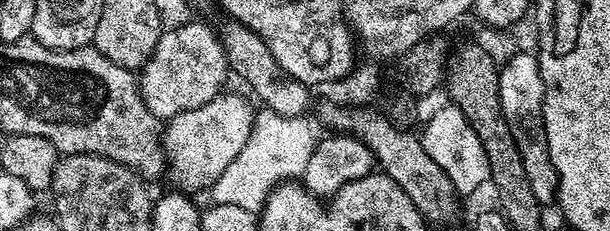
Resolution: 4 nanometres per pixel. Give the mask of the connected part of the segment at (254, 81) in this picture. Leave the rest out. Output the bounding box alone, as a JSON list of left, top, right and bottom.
[219,19,310,118]

